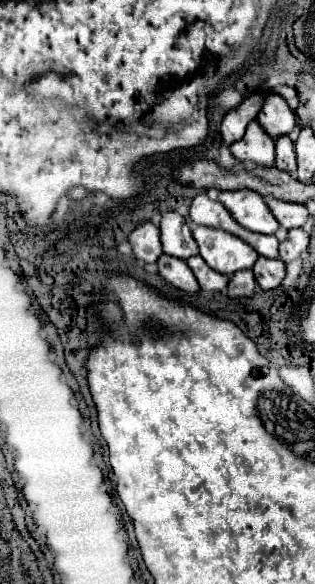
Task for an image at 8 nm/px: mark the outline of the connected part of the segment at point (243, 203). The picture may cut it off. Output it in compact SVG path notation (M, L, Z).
M252 190L220 192L218 202L232 214L232 218L250 232L274 234L278 230L278 220L272 216L264 198Z

